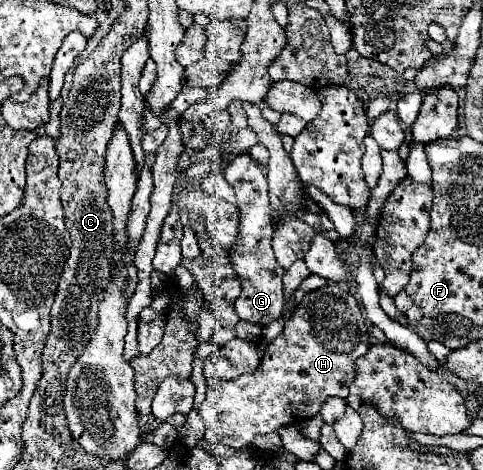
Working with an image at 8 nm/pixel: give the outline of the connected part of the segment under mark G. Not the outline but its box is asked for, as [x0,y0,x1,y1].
[227,154,287,328]

